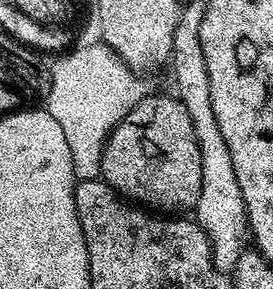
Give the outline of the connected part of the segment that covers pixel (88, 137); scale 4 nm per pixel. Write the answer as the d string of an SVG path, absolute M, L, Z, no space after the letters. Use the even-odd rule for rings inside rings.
M97 42L98 44L86 44L83 48L75 47L73 50L67 51L65 54L59 55L53 65L49 65L49 87L45 89L44 96L46 96L46 104L44 103L45 111L52 114L52 118L56 118L56 122L60 125L60 130L64 130L64 139L68 142L68 150L72 150L72 166L74 167L74 174L78 180L96 180L99 179L102 170L102 151L106 145L106 140L110 136L110 132L121 122L121 120L130 113L139 102L143 100L148 94L148 88L141 75L135 72L134 69L129 68L126 63L114 53L113 49L105 42Z

